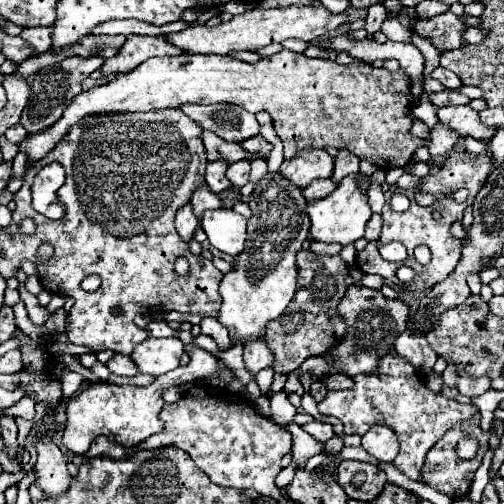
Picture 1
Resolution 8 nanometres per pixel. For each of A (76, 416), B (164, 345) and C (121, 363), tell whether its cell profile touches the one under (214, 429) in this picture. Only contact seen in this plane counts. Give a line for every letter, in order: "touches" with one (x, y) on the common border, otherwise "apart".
A: touches (133, 445)
B: apart
C: apart

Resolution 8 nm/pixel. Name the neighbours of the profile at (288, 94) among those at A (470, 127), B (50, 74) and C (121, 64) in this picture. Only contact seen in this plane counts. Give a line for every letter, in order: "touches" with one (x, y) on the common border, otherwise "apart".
A: touches (450, 128)
B: touches (58, 118)
C: touches (150, 58)

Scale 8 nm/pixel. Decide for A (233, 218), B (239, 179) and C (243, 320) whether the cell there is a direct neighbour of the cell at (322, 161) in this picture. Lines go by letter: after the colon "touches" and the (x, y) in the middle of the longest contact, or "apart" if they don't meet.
A: apart
B: apart
C: touches (289, 181)

